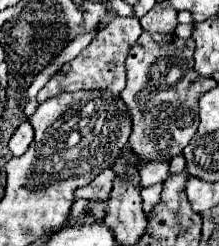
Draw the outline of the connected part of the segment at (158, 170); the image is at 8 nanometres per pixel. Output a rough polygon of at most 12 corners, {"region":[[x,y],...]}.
{"region":[[170,162],[140,168],[140,184],[152,186],[170,176]]}

